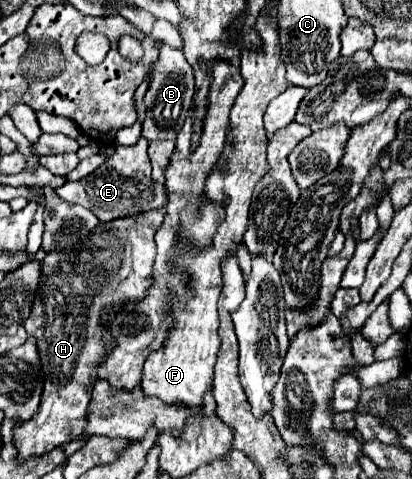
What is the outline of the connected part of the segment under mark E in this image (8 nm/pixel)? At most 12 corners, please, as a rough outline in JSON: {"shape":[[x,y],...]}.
{"shape":[[140,138],[56,194],[100,222],[160,210],[166,188]]}

